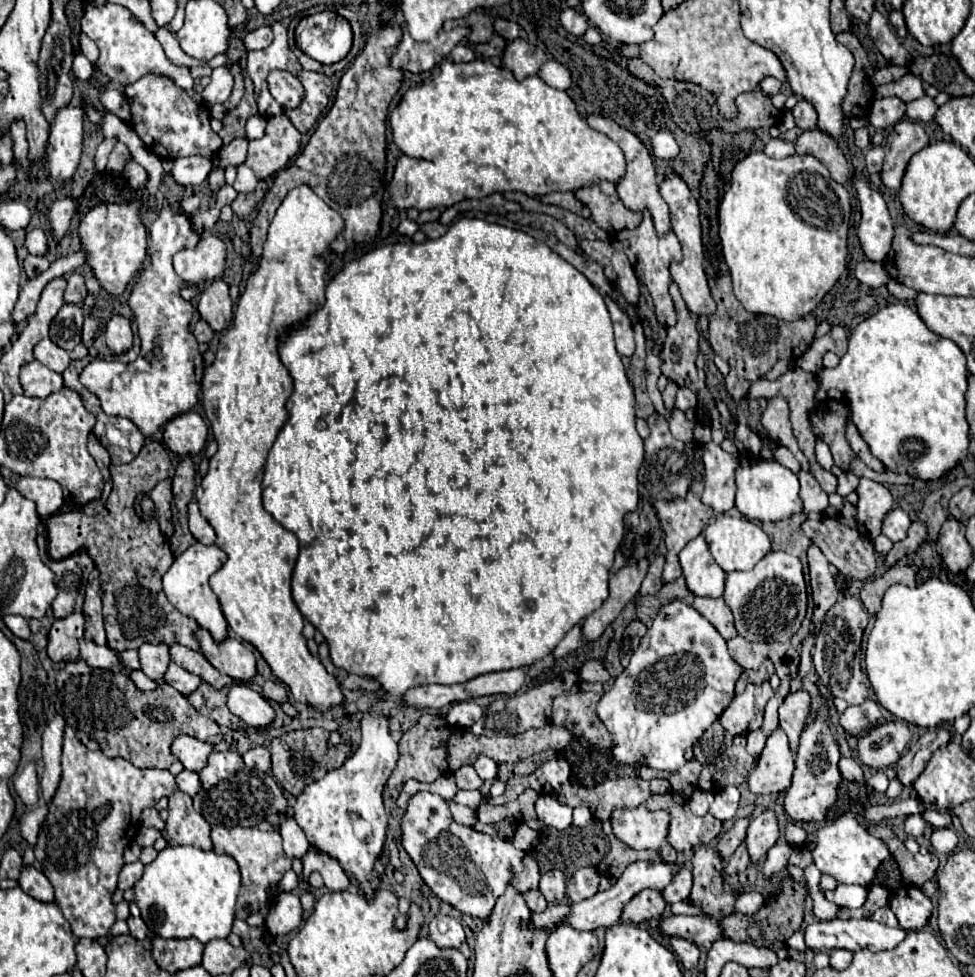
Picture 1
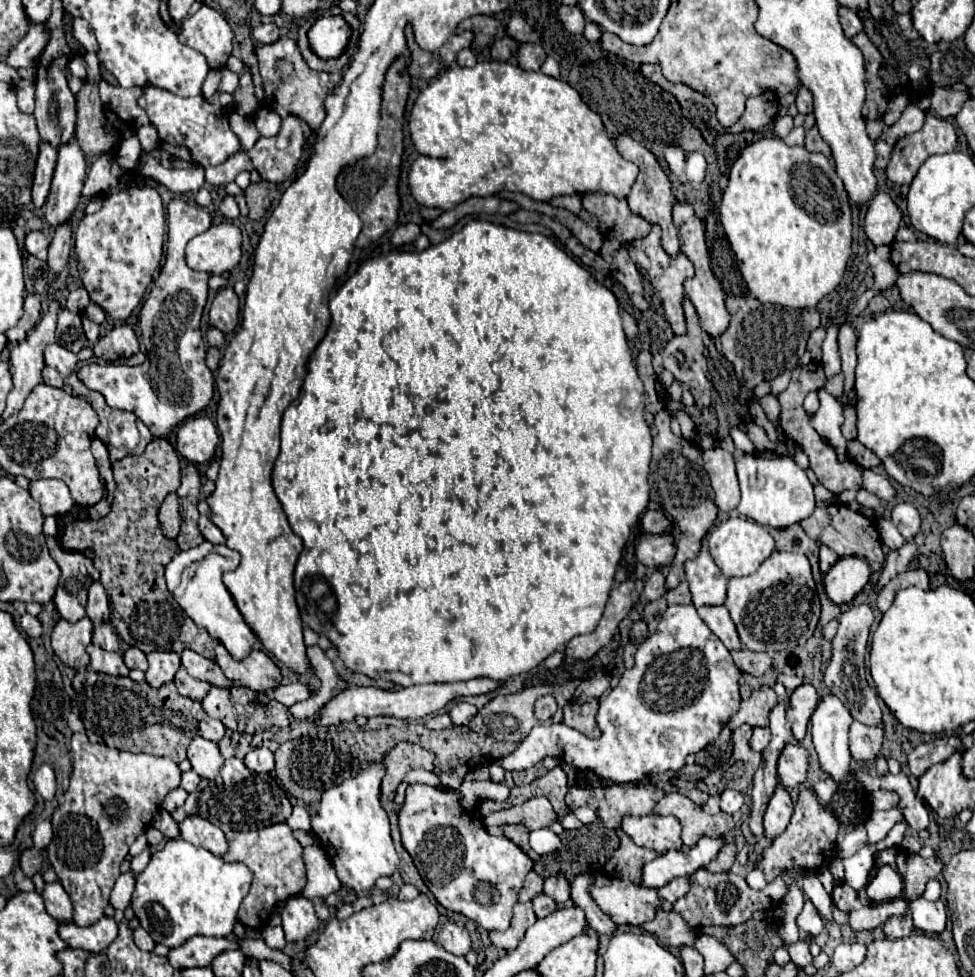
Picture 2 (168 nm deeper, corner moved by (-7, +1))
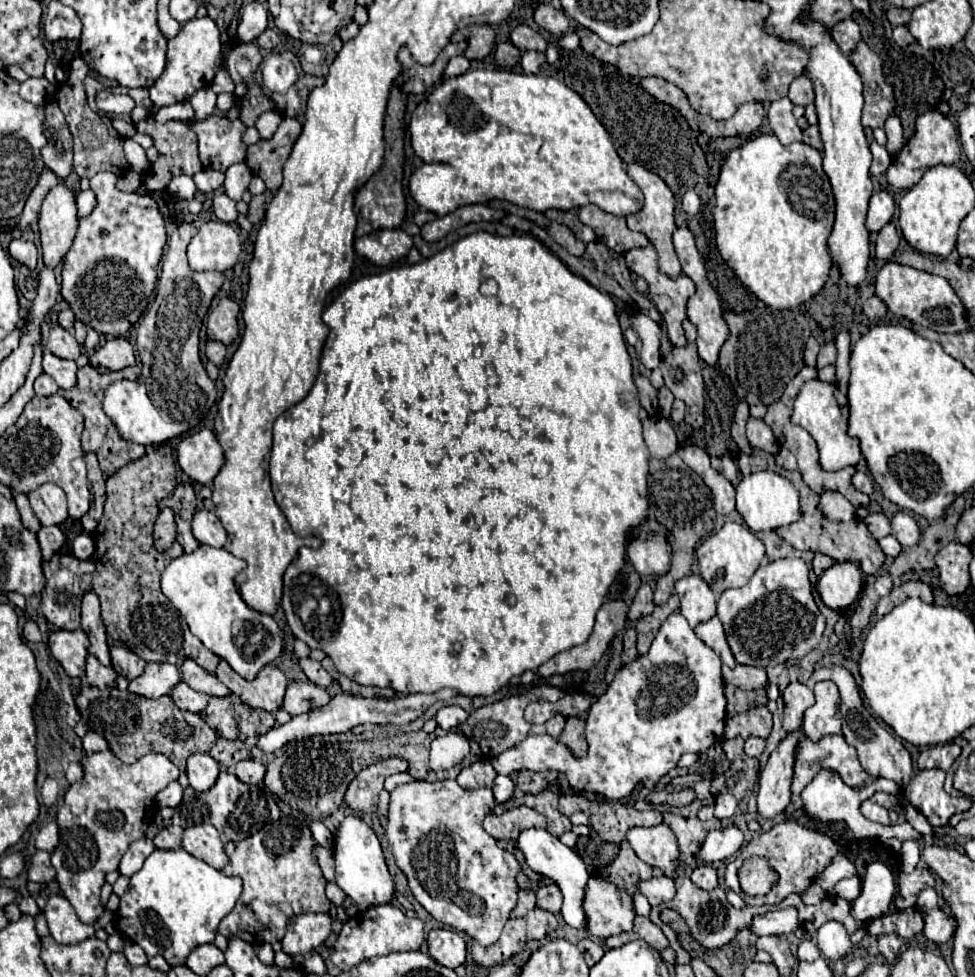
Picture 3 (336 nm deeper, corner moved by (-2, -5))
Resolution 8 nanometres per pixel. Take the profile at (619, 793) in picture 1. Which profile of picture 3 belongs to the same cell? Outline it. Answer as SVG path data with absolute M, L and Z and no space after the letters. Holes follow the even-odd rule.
M563 794L559 798L559 810L565 816L571 816L575 810L581 810L587 818L593 830L607 842L621 844L625 840L625 832L633 826L657 826L661 824L661 812L649 808L649 810L637 810L633 804L623 802L597 802L587 800L585 796L577 794Z

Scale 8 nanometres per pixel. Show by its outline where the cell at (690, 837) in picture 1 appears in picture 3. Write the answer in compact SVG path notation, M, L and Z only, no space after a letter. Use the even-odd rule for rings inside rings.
M663 812L663 822L675 832L679 840L679 852L685 856L693 856L699 850L703 838L711 828L721 830L721 822L717 818L713 818L711 822L701 822L697 816L683 818L673 812Z

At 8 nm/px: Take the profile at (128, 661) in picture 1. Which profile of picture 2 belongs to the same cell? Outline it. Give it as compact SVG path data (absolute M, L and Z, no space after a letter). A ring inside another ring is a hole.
M128 648L122 656L124 656L124 662L126 662L128 668L138 668L138 670L146 672L148 664L146 664L146 654L144 654L142 650L138 650L138 648Z

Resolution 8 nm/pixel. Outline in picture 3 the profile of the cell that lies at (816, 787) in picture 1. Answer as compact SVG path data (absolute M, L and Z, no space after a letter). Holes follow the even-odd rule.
M787 820L787 822L783 822L783 824L779 824L779 826L775 826L775 828L771 828L769 832L765 832L765 834L761 834L761 836L757 836L757 838L753 838L745 848L741 848L741 852L739 852L739 858L733 862L733 864L729 864L727 866L727 870L729 868L735 868L735 870L739 870L739 862L745 862L745 860L751 860L753 856L761 856L761 858L765 858L767 862L769 862L769 866L777 872L777 876L779 876L779 880L773 884L773 888L765 894L765 896L747 896L747 894L741 891L741 886L739 886L739 876L737 876L737 872L735 870L731 870L731 872L727 872L725 874L725 880L727 880L727 886L731 888L731 890L735 890L741 894L743 900L747 902L747 904L779 904L787 894L791 894L791 892L803 892L831 862L833 862L833 858L839 854L839 848L837 848L837 844L831 840L831 838L827 838L825 834L821 834L821 832L815 832L813 828L807 828L807 826L803 826L803 824L799 824L797 820Z

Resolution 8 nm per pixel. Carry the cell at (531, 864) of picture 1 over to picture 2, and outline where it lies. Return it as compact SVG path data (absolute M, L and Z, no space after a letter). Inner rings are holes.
M534 870L526 876L526 882L524 882L524 888L520 892L520 902L528 902L532 898L536 898L538 894L542 894L542 876L538 876Z

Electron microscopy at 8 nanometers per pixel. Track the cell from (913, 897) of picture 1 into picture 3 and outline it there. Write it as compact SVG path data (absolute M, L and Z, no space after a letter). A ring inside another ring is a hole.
M939 908L923 912L923 922L925 922L923 936L935 944L947 942L955 930L955 920Z

